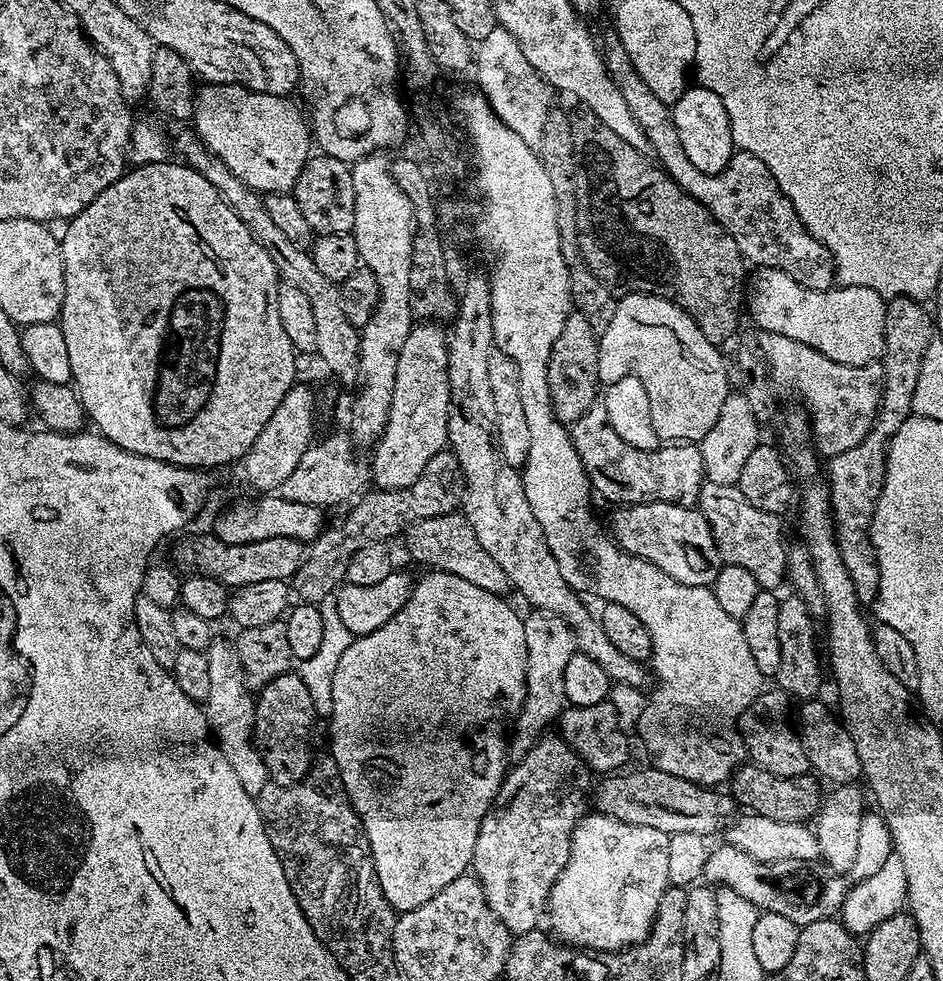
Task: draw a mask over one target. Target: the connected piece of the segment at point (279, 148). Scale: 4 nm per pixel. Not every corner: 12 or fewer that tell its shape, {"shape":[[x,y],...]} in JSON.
{"shape":[[237,84],[194,96],[200,141],[254,191],[291,192],[310,124]]}

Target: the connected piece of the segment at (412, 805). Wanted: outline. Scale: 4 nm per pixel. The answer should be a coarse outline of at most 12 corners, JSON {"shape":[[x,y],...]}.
{"shape":[[435,570],[334,670],[397,913],[469,871],[526,698],[504,596]]}

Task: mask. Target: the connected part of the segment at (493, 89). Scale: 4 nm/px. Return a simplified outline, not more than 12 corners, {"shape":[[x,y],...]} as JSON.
{"shape":[[496,27],[474,48],[479,91],[538,146],[553,89],[518,38]]}

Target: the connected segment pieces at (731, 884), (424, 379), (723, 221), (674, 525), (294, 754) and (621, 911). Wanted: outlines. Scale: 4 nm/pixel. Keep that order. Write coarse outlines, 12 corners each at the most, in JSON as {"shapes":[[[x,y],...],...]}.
{"shapes":[[[865,811],[846,875],[801,861],[709,851],[703,879],[798,926],[833,919],[850,881],[894,856],[883,816]],[[402,342],[376,488],[402,490],[448,443],[448,342]],[[616,31],[602,55],[655,163],[710,210],[745,261],[833,287],[828,247],[762,158],[706,174]],[[620,506],[610,535],[674,582],[711,586],[722,567],[699,507]],[[289,670],[259,689],[256,748],[273,784],[312,767],[306,685]],[[581,816],[548,894],[562,944],[641,944],[669,833]]]}

